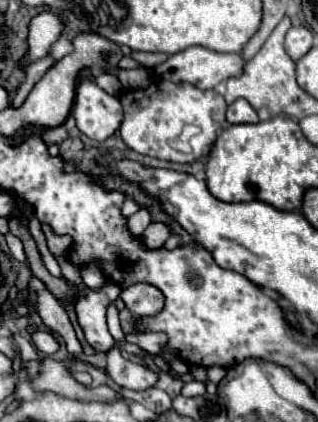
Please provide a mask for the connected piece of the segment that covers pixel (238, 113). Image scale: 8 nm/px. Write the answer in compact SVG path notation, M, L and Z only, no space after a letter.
M239 98L227 108L227 122L229 124L255 124L259 122L259 118L257 118L257 112L251 108L251 104Z

